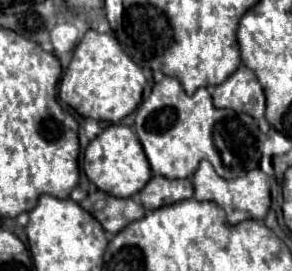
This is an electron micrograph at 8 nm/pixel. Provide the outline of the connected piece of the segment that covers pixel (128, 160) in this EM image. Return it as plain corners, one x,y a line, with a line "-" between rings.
124,124
108,126
100,136
96,136
88,144
84,154
84,172
102,192
114,194
118,198
134,196
142,190
142,186
146,186
152,176
150,164
146,162
146,154
142,150
142,144
138,142
134,128

